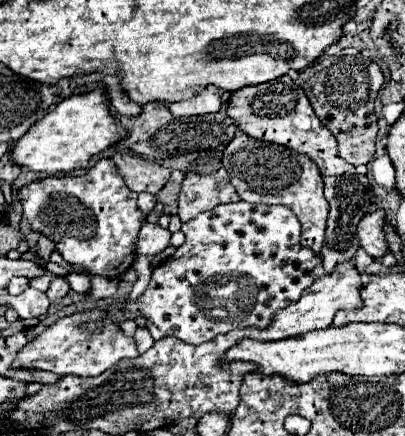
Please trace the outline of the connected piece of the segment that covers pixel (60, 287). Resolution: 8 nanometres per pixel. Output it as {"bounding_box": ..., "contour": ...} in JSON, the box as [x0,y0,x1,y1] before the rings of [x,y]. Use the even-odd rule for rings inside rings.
{"bounding_box":[48,276,70,300],"contour":[[[56,276],[54,280],[52,280],[52,284],[50,284],[50,288],[48,288],[48,298],[50,300],[58,300],[58,298],[64,298],[66,294],[68,294],[68,290],[70,290],[70,284],[66,282],[66,278],[62,278],[62,276]]]}

